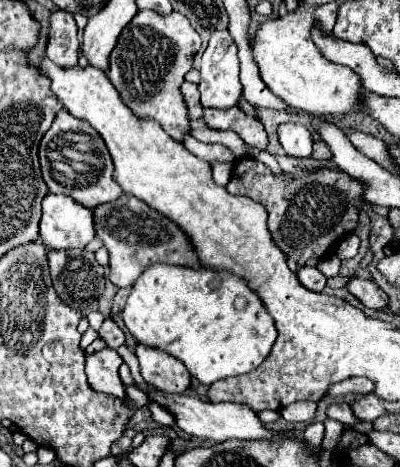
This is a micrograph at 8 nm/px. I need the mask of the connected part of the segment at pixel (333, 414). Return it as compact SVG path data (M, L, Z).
M335 402L335 404L331 404L331 406L327 408L327 416L339 420L339 422L345 424L345 426L351 426L351 424L357 424L357 422L359 422L357 418L353 418L355 414L351 412L351 406L349 406L347 402Z

